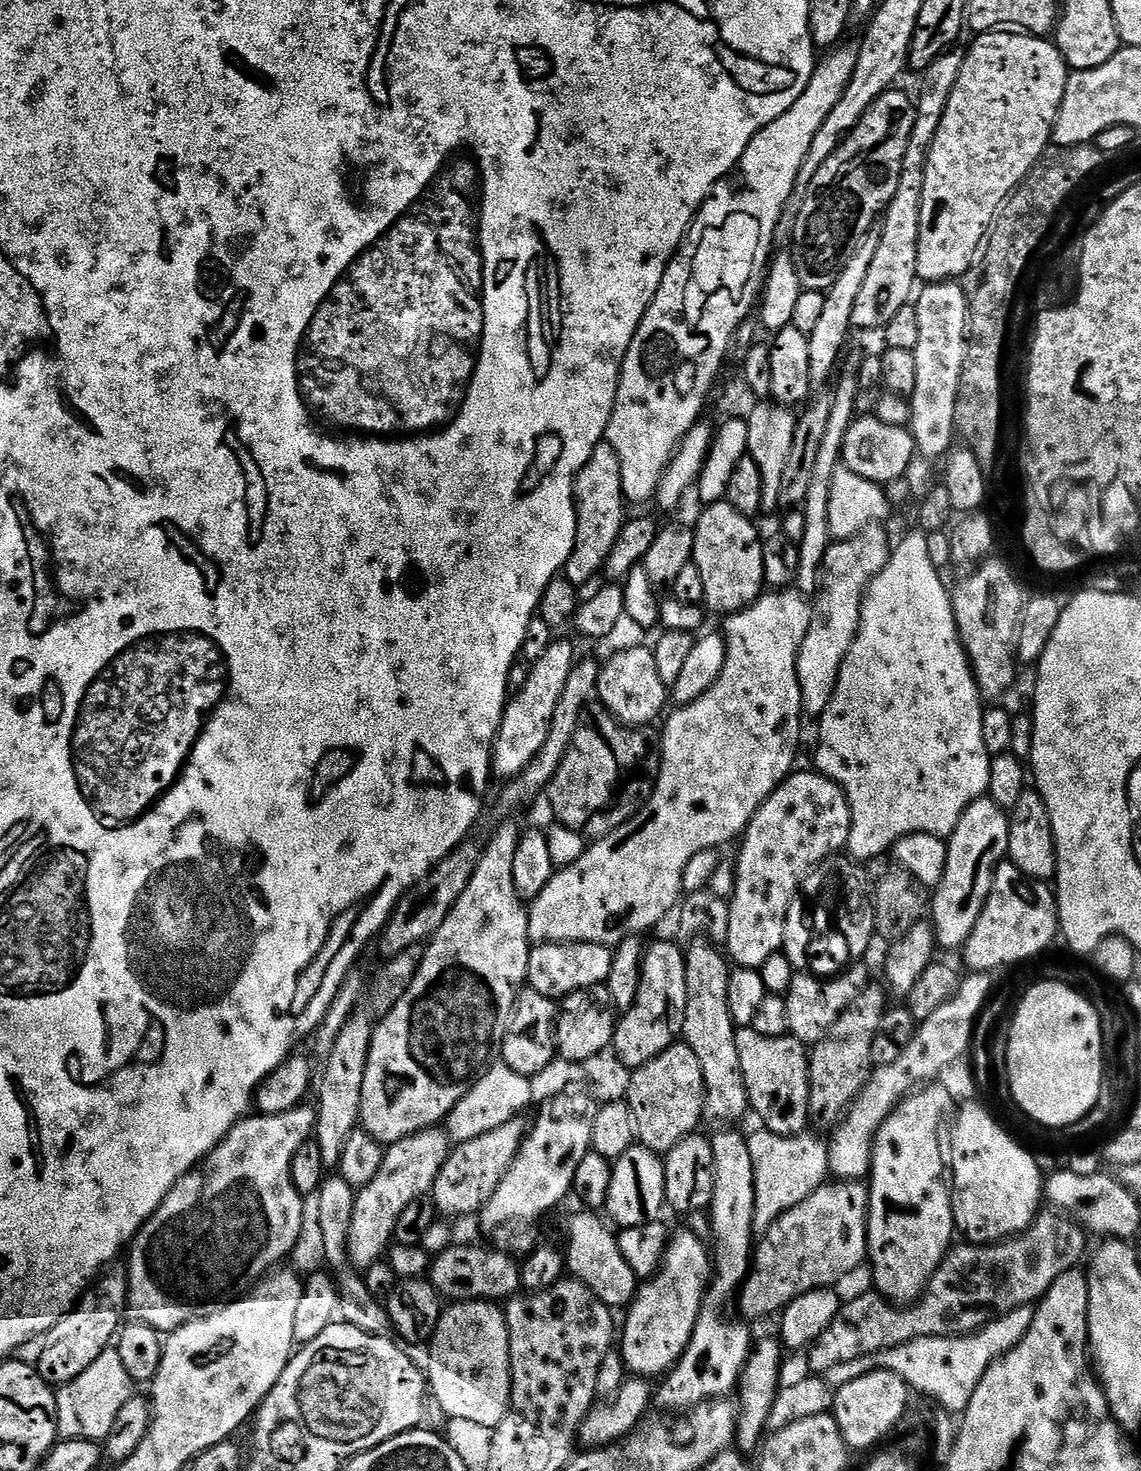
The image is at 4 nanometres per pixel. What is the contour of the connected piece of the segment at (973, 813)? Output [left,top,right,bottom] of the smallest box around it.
[930,798,1009,949]

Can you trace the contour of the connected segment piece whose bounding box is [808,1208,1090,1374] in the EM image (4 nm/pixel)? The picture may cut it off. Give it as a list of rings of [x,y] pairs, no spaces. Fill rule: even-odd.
[[[1046,1208],[1037,1213],[1031,1226],[1023,1232],[1008,1236],[1007,1239],[1001,1241],[1001,1244],[957,1243],[948,1249],[943,1262],[932,1276],[927,1290],[915,1304],[907,1308],[895,1306],[875,1290],[869,1290],[849,1303],[848,1301],[843,1303],[837,1320],[809,1349],[809,1369],[816,1374],[828,1374],[828,1371],[836,1366],[848,1364],[860,1358],[867,1359],[871,1355],[876,1355],[877,1352],[893,1351],[916,1338],[958,1336],[958,1330],[964,1331],[964,1324],[960,1324],[962,1320],[958,1320],[960,1318],[958,1314],[964,1306],[970,1306],[970,1304],[989,1309],[998,1316],[1003,1316],[1020,1307],[1029,1307],[1048,1292],[1050,1286],[1062,1273],[1081,1263],[1088,1240],[1090,1240],[1089,1235],[1083,1226],[1063,1213]]]

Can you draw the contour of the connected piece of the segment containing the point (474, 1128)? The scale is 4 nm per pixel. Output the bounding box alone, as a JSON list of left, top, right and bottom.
[446,1062,533,1144]

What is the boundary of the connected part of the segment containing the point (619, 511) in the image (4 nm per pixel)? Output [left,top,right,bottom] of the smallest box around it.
[563,442,626,586]

